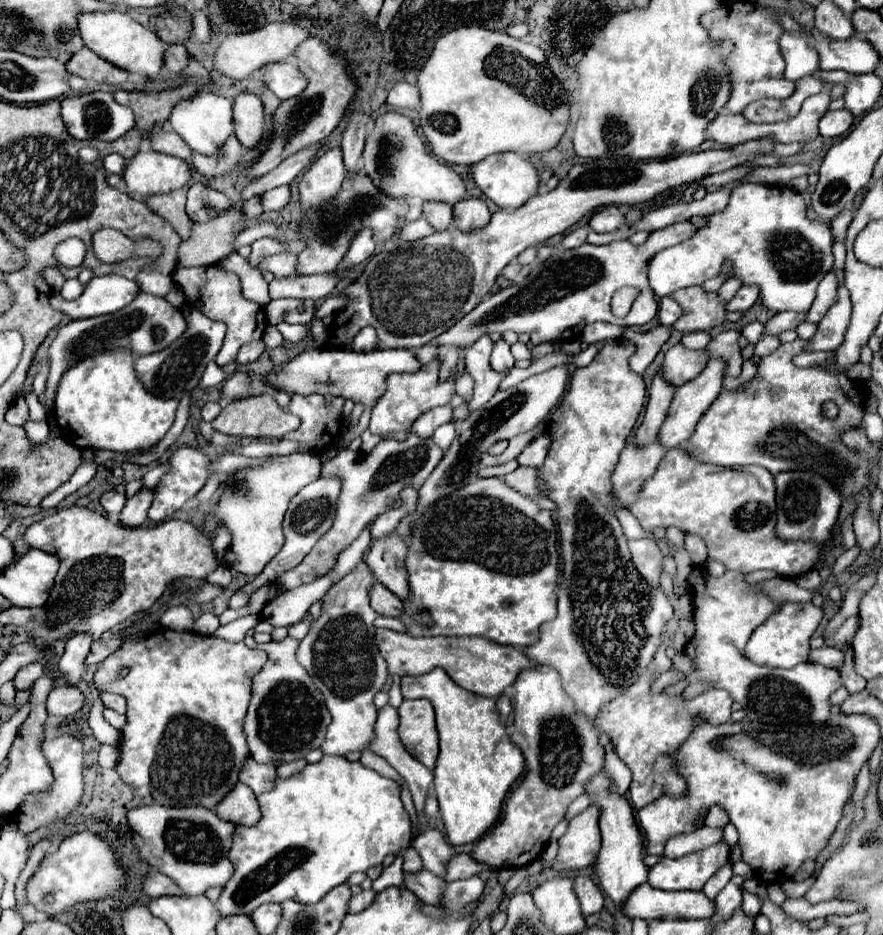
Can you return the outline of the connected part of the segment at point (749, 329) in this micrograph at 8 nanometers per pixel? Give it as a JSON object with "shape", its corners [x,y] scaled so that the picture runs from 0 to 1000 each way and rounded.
{"shape":[[[848,345],[839,356],[841,356],[841,360],[848,365],[848,367],[857,367],[860,365],[860,360],[862,360],[862,356],[864,356],[864,345]]]}

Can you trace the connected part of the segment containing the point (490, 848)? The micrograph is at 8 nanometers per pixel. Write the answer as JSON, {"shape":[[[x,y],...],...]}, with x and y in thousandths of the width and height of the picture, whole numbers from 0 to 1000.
{"shape":[[[608,711],[606,716],[590,718],[581,737],[583,737],[583,782],[579,786],[579,793],[595,807],[595,827],[588,833],[588,840],[583,840],[574,850],[565,882],[556,884],[552,893],[547,893],[533,910],[533,914],[540,921],[556,925],[561,932],[576,927],[579,929],[595,927],[615,912],[626,884],[638,876],[644,859],[651,857],[663,846],[660,844],[663,835],[681,822],[685,810],[685,803],[676,793],[676,782],[660,765],[651,763],[649,750],[640,743],[633,720],[629,716],[619,711]]]}

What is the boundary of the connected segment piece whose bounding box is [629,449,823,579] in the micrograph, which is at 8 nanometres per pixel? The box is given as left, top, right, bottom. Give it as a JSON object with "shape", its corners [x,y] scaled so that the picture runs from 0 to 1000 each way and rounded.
{"shape":[[[758,480],[742,508],[728,517],[712,547],[733,570],[744,564],[767,564],[773,570],[792,572],[801,583],[803,598],[819,602],[823,611],[871,609],[884,617],[903,619],[916,613],[932,591],[921,579],[887,579],[880,574],[875,508],[857,497],[823,501],[794,495],[771,480]]]}

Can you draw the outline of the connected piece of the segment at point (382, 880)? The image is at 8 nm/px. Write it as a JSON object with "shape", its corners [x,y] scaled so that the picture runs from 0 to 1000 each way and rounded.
{"shape":[[[447,917],[447,921],[434,929],[429,940],[422,942],[422,953],[434,953],[441,949],[454,949],[456,947],[456,921]]]}

